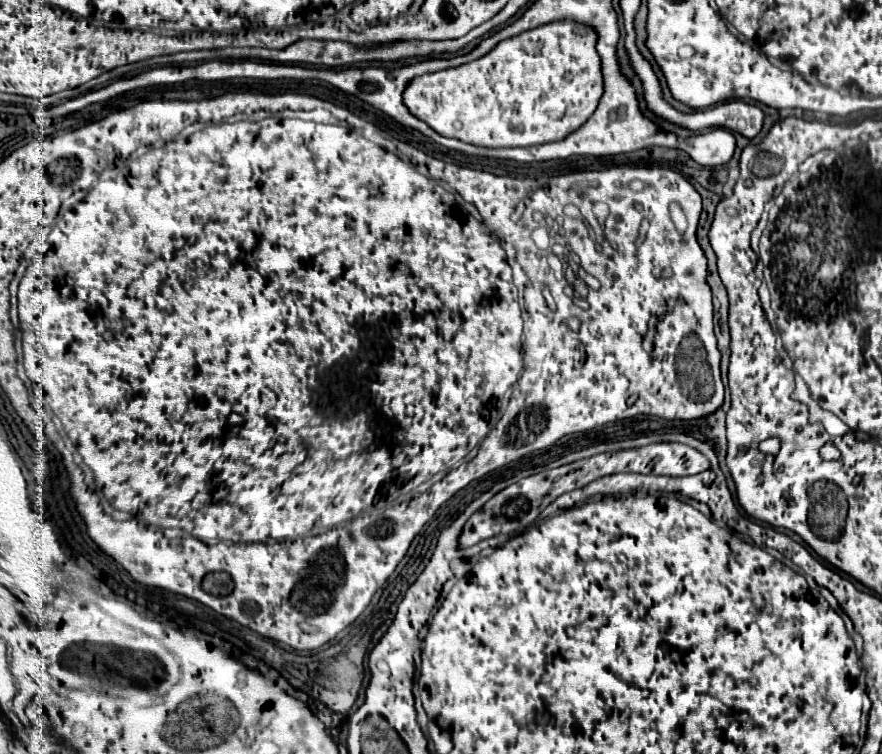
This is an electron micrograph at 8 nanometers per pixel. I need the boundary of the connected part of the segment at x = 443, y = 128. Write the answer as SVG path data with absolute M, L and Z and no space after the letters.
M574 21L548 23L502 41L488 55L472 63L416 77L404 91L404 105L436 133L478 147L532 147L558 141L576 131L594 113L604 93L594 43L596 33L586 25Z

